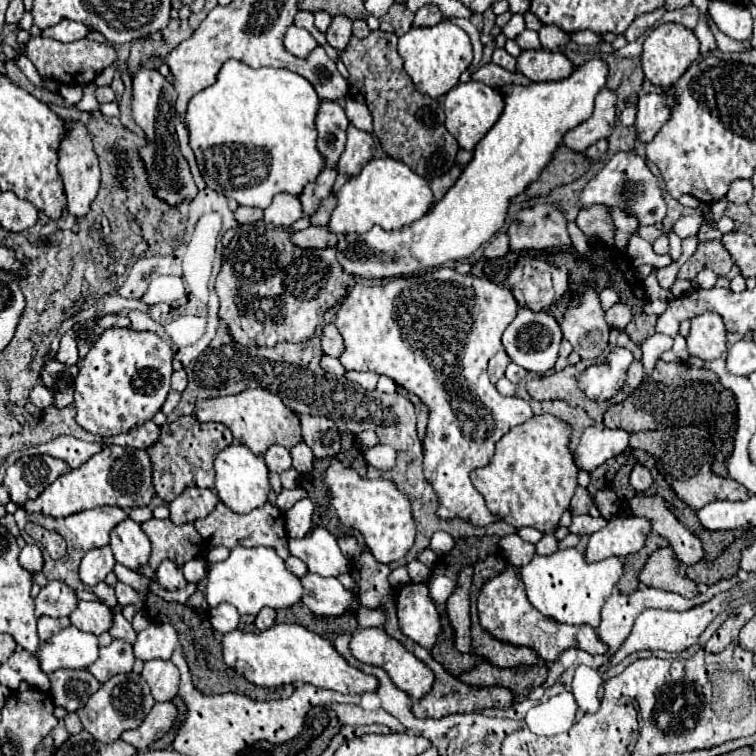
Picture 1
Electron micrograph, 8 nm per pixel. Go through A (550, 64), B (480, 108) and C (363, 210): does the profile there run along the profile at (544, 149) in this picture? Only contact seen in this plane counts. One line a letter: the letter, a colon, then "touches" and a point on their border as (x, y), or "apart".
A: touches (554, 80)
B: touches (495, 121)
C: touches (384, 228)

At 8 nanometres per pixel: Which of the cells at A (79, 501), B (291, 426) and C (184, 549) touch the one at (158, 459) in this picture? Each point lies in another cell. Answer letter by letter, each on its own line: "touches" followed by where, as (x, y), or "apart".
A: touches (152, 470)
B: touches (217, 422)
C: apart

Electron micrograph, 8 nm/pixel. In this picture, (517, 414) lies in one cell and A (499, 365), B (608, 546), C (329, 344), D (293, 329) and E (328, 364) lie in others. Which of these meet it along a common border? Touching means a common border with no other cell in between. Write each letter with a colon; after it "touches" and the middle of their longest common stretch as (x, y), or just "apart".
A: touches (487, 365)
B: apart
C: touches (342, 337)
D: touches (343, 301)
E: touches (342, 364)

